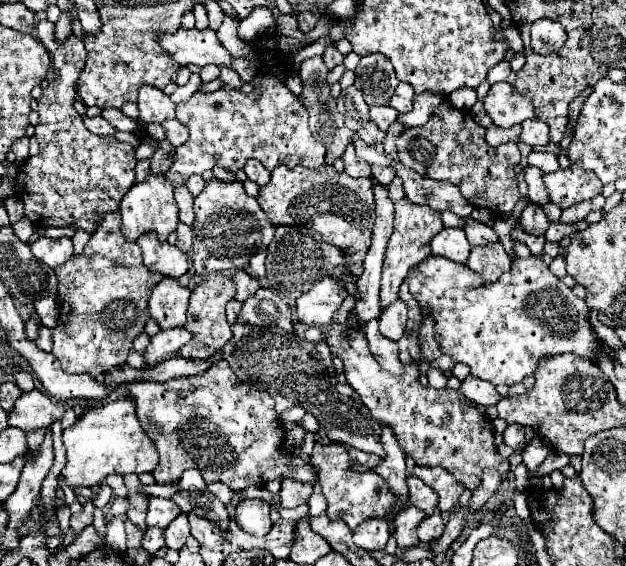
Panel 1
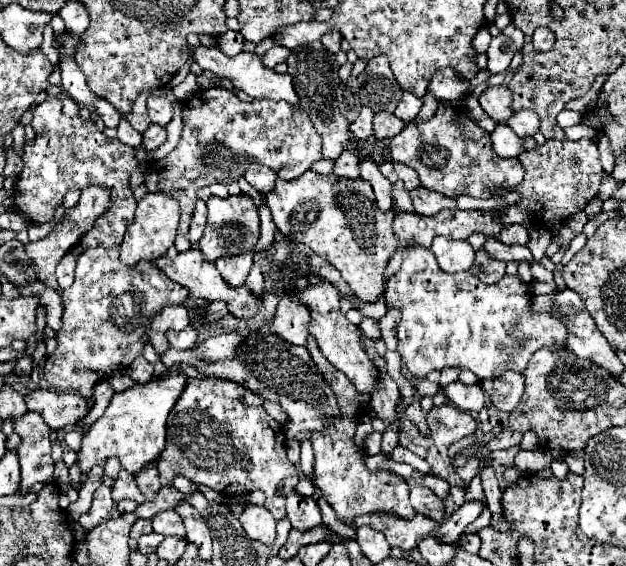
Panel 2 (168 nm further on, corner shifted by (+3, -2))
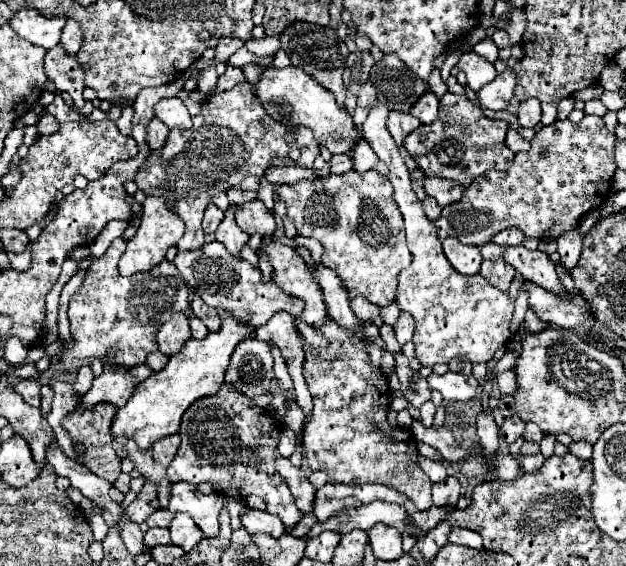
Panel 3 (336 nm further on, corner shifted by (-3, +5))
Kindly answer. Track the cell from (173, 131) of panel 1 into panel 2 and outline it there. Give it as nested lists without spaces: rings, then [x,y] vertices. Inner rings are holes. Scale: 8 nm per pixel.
[[[151,124],[145,132],[143,132],[143,146],[147,150],[155,150],[157,146],[161,146],[167,140],[167,130],[163,126]]]

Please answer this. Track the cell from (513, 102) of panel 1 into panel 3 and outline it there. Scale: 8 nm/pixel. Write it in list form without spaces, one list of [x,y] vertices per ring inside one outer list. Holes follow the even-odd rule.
[[[507,67],[501,75],[497,75],[491,83],[487,83],[487,87],[481,87],[477,93],[477,101],[483,109],[491,109],[491,111],[503,111],[507,109],[511,97],[513,97],[513,89],[515,89],[515,71],[511,67]]]

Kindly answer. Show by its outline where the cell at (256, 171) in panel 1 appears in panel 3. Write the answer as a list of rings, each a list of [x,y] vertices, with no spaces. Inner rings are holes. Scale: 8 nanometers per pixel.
[[[271,167],[265,173],[265,179],[275,183],[275,185],[293,185],[299,183],[301,179],[311,179],[315,181],[319,175],[315,169],[305,169],[305,167]]]

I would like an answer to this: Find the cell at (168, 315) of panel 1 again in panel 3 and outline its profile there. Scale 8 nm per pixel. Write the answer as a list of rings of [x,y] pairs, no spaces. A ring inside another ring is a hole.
[[[183,313],[171,315],[171,319],[165,321],[157,333],[159,351],[165,353],[167,357],[179,353],[189,339],[191,339],[191,329],[189,329],[189,321]]]

